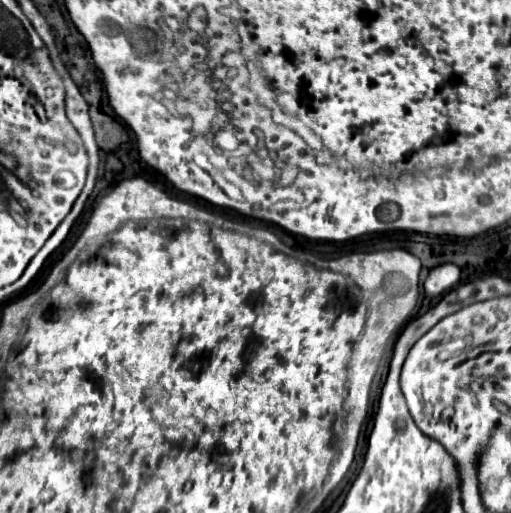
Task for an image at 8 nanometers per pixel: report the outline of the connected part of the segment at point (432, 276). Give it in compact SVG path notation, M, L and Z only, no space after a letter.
M442 263L428 273L428 277L424 281L424 291L426 291L426 295L436 297L436 295L442 295L442 293L454 289L458 285L458 281L460 281L460 267L454 263Z

